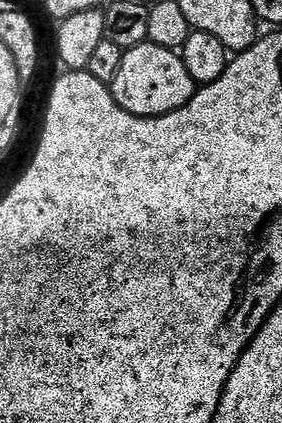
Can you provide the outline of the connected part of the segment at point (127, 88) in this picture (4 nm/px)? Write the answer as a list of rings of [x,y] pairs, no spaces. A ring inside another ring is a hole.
[[[149,40],[123,53],[119,70],[109,87],[116,104],[138,118],[159,118],[162,114],[178,110],[187,106],[190,97],[196,93],[196,84],[188,68],[184,68],[181,53],[160,48]]]

